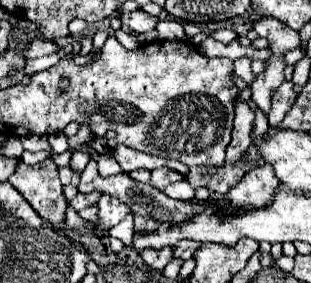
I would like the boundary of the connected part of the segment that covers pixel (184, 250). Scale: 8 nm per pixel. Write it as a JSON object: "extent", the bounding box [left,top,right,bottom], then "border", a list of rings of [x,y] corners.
{"extent":[173,241,201,261],"border":[[[181,241],[179,245],[175,245],[175,247],[173,247],[173,257],[187,261],[187,259],[189,259],[189,257],[195,253],[195,249],[199,249],[199,245],[201,245],[201,243],[193,243],[193,241]]]}

